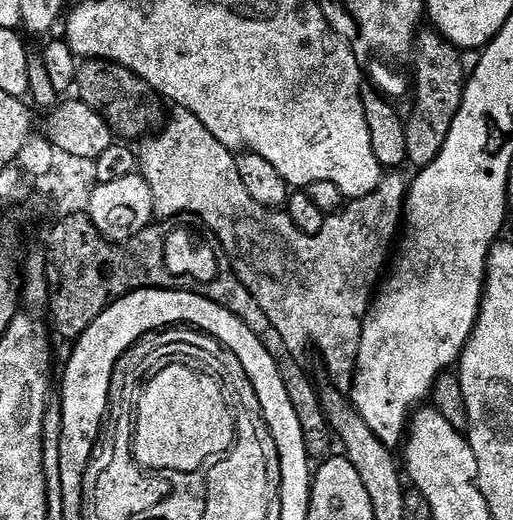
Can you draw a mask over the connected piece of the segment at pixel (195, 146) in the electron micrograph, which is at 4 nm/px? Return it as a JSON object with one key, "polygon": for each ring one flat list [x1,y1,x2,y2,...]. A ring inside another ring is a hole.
{"polygon":[[176,107,171,111,173,113,169,115,168,122,161,127,160,133,153,132,151,135,145,136,139,142,139,145,141,144,140,149,138,145,138,172,144,178,144,182,150,187,153,214,157,218,166,219,162,217,172,217,175,213,193,213,216,236,217,243,224,248,224,253,228,256,229,263,232,264,231,272,244,284,246,291,250,291,250,295,254,295,254,299,258,299,258,307,262,307,262,311,266,311,266,319,270,319,274,331,278,331,278,335,282,335,282,339,287,343,289,349,299,351,309,341,320,352,320,357,324,360,325,367,334,376,344,377,344,379,351,378,356,364,356,352,360,346,360,327,364,320,364,314,367,313,370,298,373,296,374,290,377,288,378,282,385,272,386,262,389,260,388,248,391,245,393,248,394,242,398,237,398,230,402,225,402,212,410,184,409,178,407,176,404,178,400,171,385,172,381,176,376,189,367,193,365,197,349,200,335,215,325,216,319,233,306,235,302,231,298,231,298,227,294,227,294,223,289,219,287,212,259,206,253,199,250,199,249,192,246,191,246,188,242,187,242,182,238,177,233,150,226,148,222,143,218,143,218,139,214,139,214,135,210,135,210,131,206,131,203,123,188,109]]}

